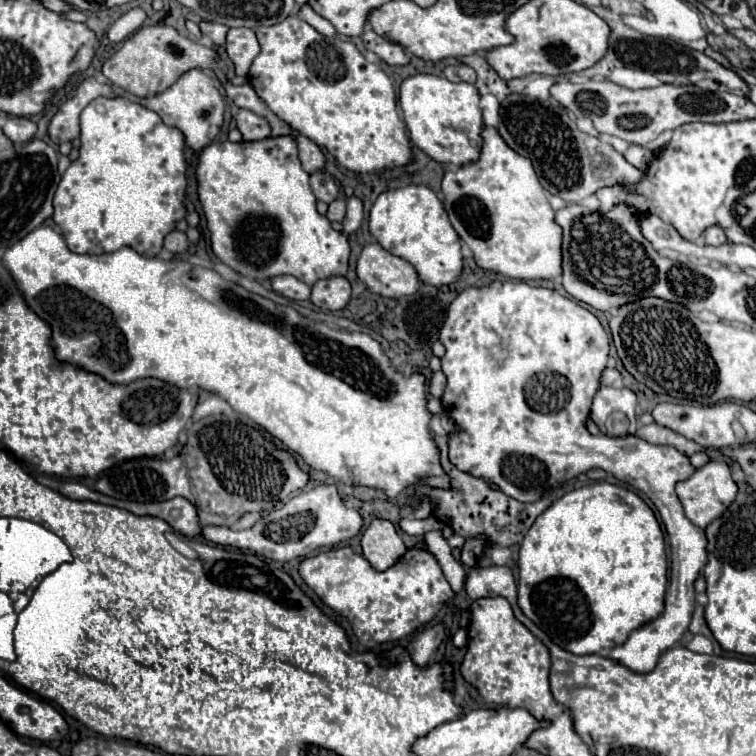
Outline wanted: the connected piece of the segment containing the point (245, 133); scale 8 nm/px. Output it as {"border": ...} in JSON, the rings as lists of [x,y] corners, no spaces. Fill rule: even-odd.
{"border":[[[240,110],[236,116],[236,124],[238,124],[238,130],[242,132],[242,138],[248,142],[256,142],[272,136],[272,128],[268,120],[250,110]]]}

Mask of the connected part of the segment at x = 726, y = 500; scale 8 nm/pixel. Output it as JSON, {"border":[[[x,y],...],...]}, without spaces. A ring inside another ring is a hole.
{"border":[[[710,460],[702,468],[696,468],[688,480],[676,484],[676,494],[684,506],[684,512],[688,520],[698,528],[706,528],[714,518],[718,518],[734,502],[736,492],[738,488],[730,476],[730,468],[726,462],[720,460]]]}

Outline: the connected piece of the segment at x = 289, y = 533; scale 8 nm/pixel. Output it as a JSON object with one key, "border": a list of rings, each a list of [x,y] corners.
{"border":[[[320,484],[308,492],[294,496],[280,510],[262,516],[250,530],[230,530],[222,526],[202,528],[202,536],[214,544],[236,546],[240,550],[252,550],[264,558],[288,562],[292,558],[312,556],[318,548],[332,548],[342,540],[348,540],[360,532],[362,520],[356,510],[348,510],[334,484]]]}

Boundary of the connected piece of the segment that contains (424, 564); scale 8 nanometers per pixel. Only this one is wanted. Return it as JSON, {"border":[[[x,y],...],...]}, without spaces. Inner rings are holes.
{"border":[[[340,546],[304,558],[298,572],[324,604],[350,620],[352,630],[364,648],[376,648],[410,636],[410,632],[416,632],[422,624],[430,622],[446,600],[452,600],[454,596],[440,564],[422,548],[406,550],[394,566],[380,572],[350,546]]]}

